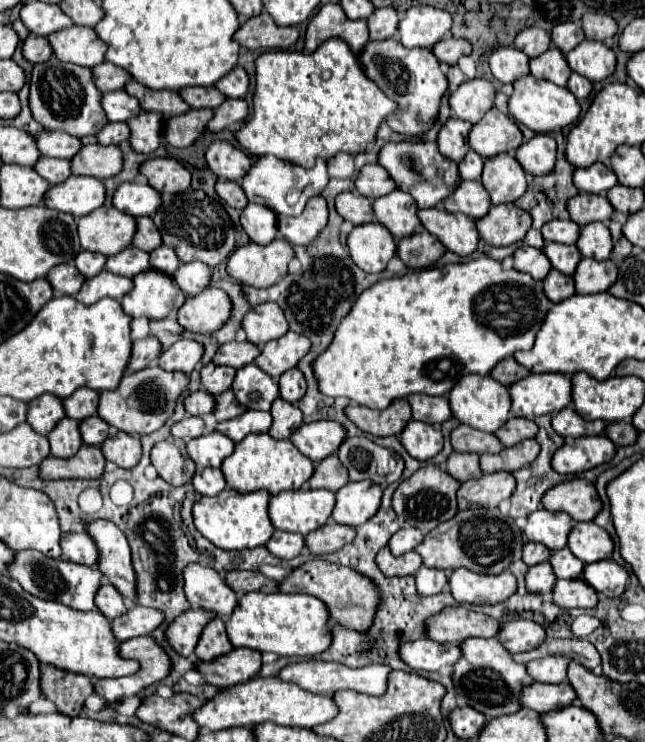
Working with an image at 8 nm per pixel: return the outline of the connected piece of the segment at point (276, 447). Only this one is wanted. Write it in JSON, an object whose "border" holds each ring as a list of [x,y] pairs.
{"border":[[[247,435],[241,443],[235,445],[235,453],[221,467],[225,473],[227,485],[239,493],[253,493],[259,489],[267,489],[271,495],[279,495],[283,491],[301,489],[311,475],[315,473],[315,465],[309,457],[299,453],[291,441],[279,441],[271,435]]]}

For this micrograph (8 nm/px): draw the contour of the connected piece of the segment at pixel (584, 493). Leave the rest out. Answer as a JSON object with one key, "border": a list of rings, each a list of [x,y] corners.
{"border":[[[585,479],[565,481],[555,489],[543,495],[543,507],[549,511],[565,511],[573,517],[573,521],[593,521],[601,509],[603,501],[597,495],[597,489]]]}

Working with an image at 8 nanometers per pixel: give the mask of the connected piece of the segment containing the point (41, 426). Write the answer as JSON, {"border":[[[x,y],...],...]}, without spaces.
{"border":[[[51,393],[39,397],[39,401],[29,403],[27,423],[41,435],[49,435],[63,417],[65,417],[63,399],[51,395]]]}

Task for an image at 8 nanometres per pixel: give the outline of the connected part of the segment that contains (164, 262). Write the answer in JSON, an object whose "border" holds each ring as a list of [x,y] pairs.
{"border":[[[161,245],[159,249],[151,251],[151,267],[157,269],[157,271],[163,271],[167,275],[173,275],[177,269],[179,269],[179,257],[167,247],[167,245]]]}

